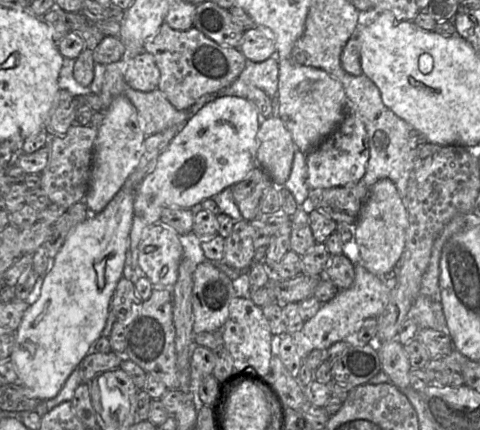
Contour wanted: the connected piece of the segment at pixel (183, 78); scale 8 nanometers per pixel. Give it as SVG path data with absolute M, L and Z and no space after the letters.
M166 22L145 41L143 49L154 56L160 71L158 89L178 110L188 110L203 95L217 93L231 85L247 61L238 48L219 45L195 27L179 31Z

